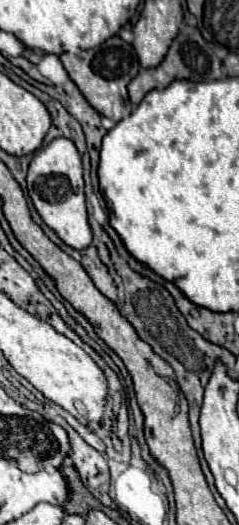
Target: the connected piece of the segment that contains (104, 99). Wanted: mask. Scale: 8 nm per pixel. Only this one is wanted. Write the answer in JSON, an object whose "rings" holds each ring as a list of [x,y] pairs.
{"rings":[[[113,35],[103,45],[89,49],[89,51],[79,51],[75,55],[63,53],[61,61],[69,77],[75,81],[75,85],[81,89],[81,93],[89,101],[89,105],[97,109],[103,117],[121,121],[123,117],[131,113],[131,103],[127,97],[127,83],[139,73],[141,67],[139,67],[135,49],[129,43],[125,43],[119,35]]]}

